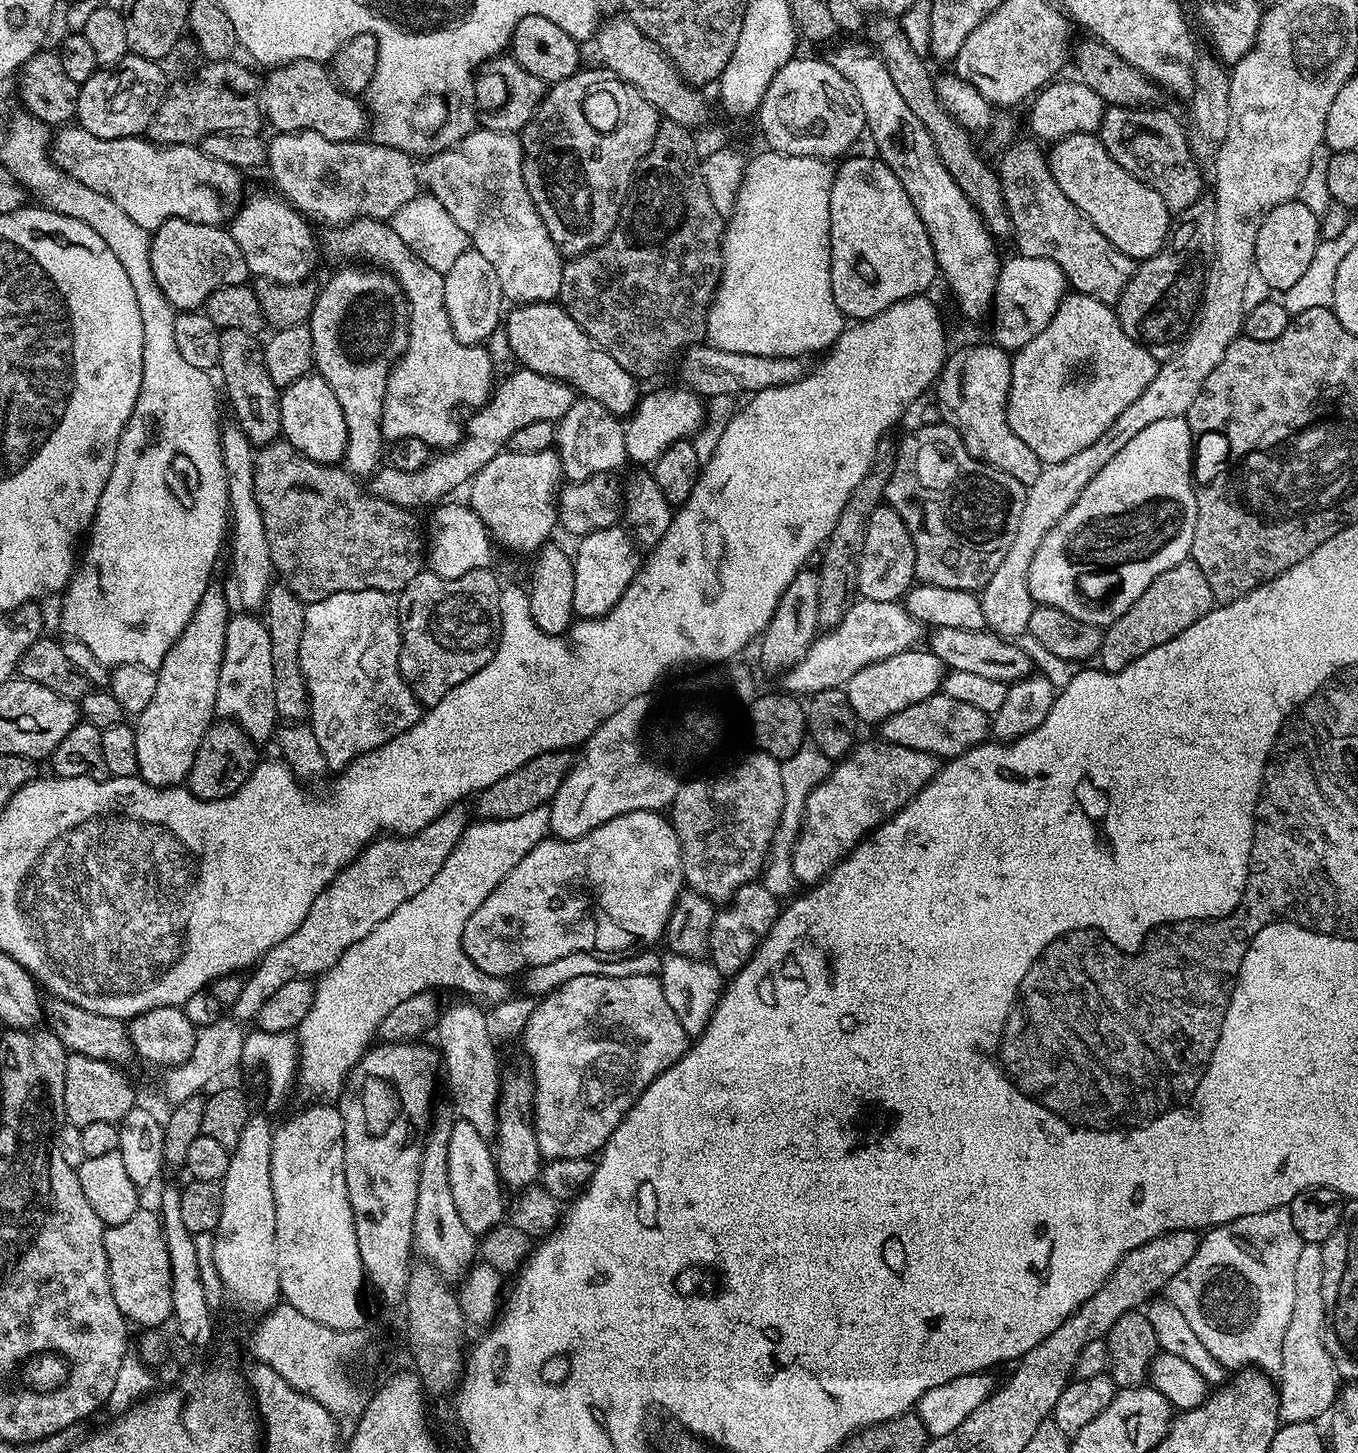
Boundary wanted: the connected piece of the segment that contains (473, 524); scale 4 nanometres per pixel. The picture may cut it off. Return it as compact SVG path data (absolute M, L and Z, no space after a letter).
M446 502L442 505L439 505L438 507L435 507L431 512L433 512L428 524L426 522L426 541L425 541L425 561L427 564L427 567L429 568L429 571L432 571L436 574L438 574L439 577L444 578L458 578L461 577L462 574L473 572L474 569L489 567L491 564L489 564L491 558L492 558L492 548L494 549L494 542L489 535L489 533L486 531L485 526L481 520L473 514L471 508L469 508L467 505L464 505L463 503L460 504L448 504L452 502Z

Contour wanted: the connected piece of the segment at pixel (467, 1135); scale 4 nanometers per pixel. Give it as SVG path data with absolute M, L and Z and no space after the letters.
M457 1119L450 1130L448 1173L450 1174L450 1194L454 1194L454 1206L458 1206L458 1214L462 1214L462 1222L466 1222L469 1230L483 1234L491 1230L495 1224L501 1223L506 1212L506 1197L504 1198L500 1193L502 1185L500 1176L496 1173L496 1157L489 1141L484 1140L482 1134L478 1134L478 1130L470 1126L470 1122L462 1119Z

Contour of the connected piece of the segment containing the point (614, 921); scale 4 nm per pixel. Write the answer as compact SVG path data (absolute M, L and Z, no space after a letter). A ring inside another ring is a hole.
M638 810L618 814L618 818L610 818L610 822L602 822L602 826L590 830L590 834L579 836L577 840L545 838L542 842L538 842L538 846L534 846L534 850L530 850L530 854L526 854L526 858L522 858L522 862L518 862L518 866L514 866L514 870L510 870L510 874L506 874L506 878L502 878L502 882L498 882L490 898L486 898L486 902L482 902L482 906L478 906L474 914L470 914L470 922L466 922L464 931L464 953L474 962L474 966L478 966L478 970L482 970L487 976L497 978L512 978L508 976L514 975L515 972L523 974L534 966L546 966L558 958L576 958L581 954L605 954L604 952L627 953L637 947L636 940L647 938L648 923L652 920L652 907L659 902L660 895L664 892L668 871L674 866L679 866L681 862L678 834L672 829L671 819L659 811Z

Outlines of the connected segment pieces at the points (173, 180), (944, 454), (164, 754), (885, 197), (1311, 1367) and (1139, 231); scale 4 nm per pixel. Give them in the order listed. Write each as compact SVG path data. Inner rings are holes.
M64 126L57 132L60 133L57 136L55 133L50 140L53 162L84 186L90 186L90 190L106 194L110 202L122 206L122 210L126 210L126 214L130 214L130 218L134 218L134 222L138 222L138 226L142 226L149 234L161 228L168 220L219 225L223 221L220 219L224 216L224 200L235 205L241 199L240 191L244 188L240 181L241 169L210 157L195 144L153 144L151 140L139 136L109 140L94 138L94 134L79 126Z
M943 422L920 424L904 441L900 440L891 470L884 500L898 510L902 522L906 522L906 530L910 530L916 555L916 580L967 592L984 588L994 570L1002 566L1002 558L1006 558L1014 534L1018 534L1022 506L1026 506L1026 485L994 466L975 460L958 433Z
M209 586L198 602L186 630L166 654L156 672L157 686L146 708L135 717L138 775L156 788L180 786L188 779L206 730L214 723L218 674L230 609L224 592Z
M872 154L851 156L839 161L840 168L838 164L830 190L830 282L840 313L849 321L859 322L882 314L894 302L927 293L927 288L938 280L938 269L926 226L922 226L914 202L902 190L902 182L894 178L894 170Z
M1305 1244L1298 1250L1294 1269L1294 1310L1282 1338L1282 1370L1278 1373L1280 1418L1285 1424L1327 1417L1336 1402L1338 1377L1336 1367L1324 1345L1324 1315L1322 1303L1322 1254L1319 1244Z
M1075 132L1063 136L1047 149L1046 155L1050 174L1054 174L1054 182L1058 182L1058 190L1062 190L1062 194L1078 206L1080 213L1095 228L1102 230L1118 250L1122 250L1122 254L1143 262L1160 253L1170 235L1170 213L1166 202L1162 202L1161 196L1154 194L1150 186L1122 170L1122 166L1110 158L1099 135Z

